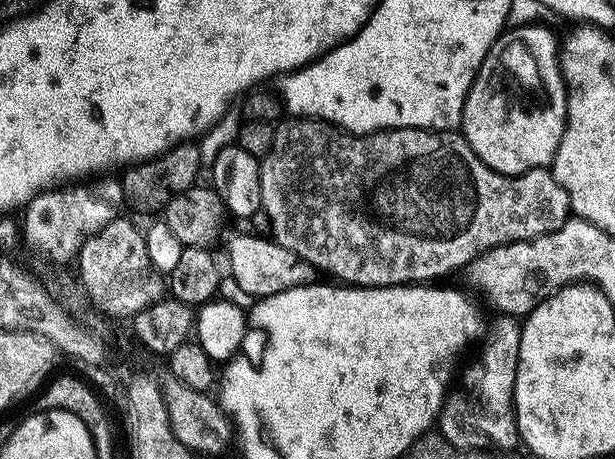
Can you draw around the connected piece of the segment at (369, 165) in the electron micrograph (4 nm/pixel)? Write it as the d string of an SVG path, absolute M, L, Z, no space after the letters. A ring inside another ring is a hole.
M294 116L293 118L286 118L282 125L277 129L273 129L270 138L270 147L266 149L264 155L260 160L260 167L258 169L258 185L260 186L260 194L262 195L262 203L260 205L261 211L264 213L266 211L266 216L270 219L270 228L274 233L272 233L273 239L277 243L289 245L291 243L290 236L298 244L303 244L312 255L318 256L318 260L331 272L334 276L339 276L339 281L346 282L349 281L351 285L354 286L365 286L368 288L388 288L395 284L409 284L411 282L424 282L427 281L428 272L432 270L440 270L444 266L448 266L454 262L458 262L462 259L465 261L466 248L478 248L474 250L485 250L487 248L493 248L497 244L507 244L511 240L522 240L526 238L531 238L536 235L543 234L545 232L550 232L556 228L561 227L563 223L567 220L567 217L571 215L570 203L568 202L568 194L564 194L562 187L554 181L553 175L545 167L541 168L529 168L526 171L519 172L515 176L508 176L503 172L497 172L489 168L478 155L472 150L472 146L467 142L465 136L459 134L454 130L435 130L432 128L418 128L418 127L402 127L402 128L383 128L381 132L363 132L361 134L357 132L345 132L343 128L337 128L335 124L330 124L326 120L321 118L311 118L308 116ZM350 248L359 256L362 261L359 264L354 264L350 268Z

